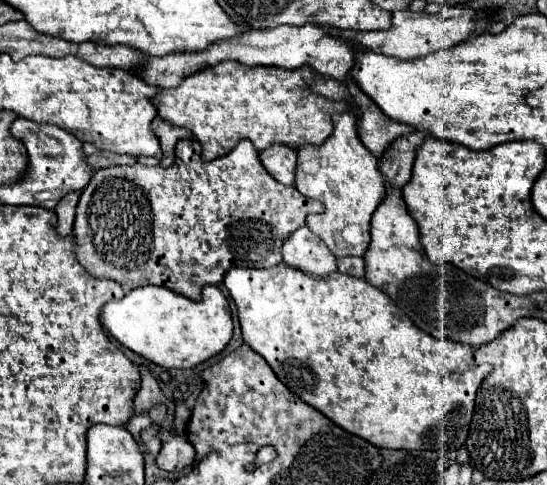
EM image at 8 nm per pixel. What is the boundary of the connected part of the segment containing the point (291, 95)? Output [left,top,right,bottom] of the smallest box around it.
[152,60,356,162]

